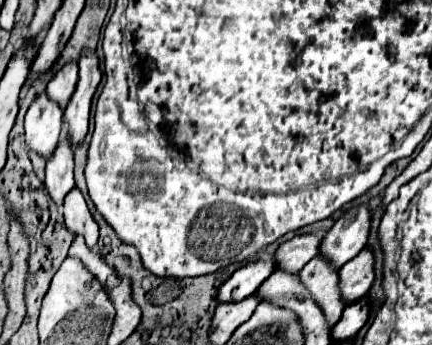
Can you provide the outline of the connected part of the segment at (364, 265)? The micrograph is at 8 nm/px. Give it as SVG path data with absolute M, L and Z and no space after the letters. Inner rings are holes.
M365 247L359 255L355 255L351 261L347 261L339 269L339 287L347 303L357 301L363 297L375 279L375 257L369 247Z

